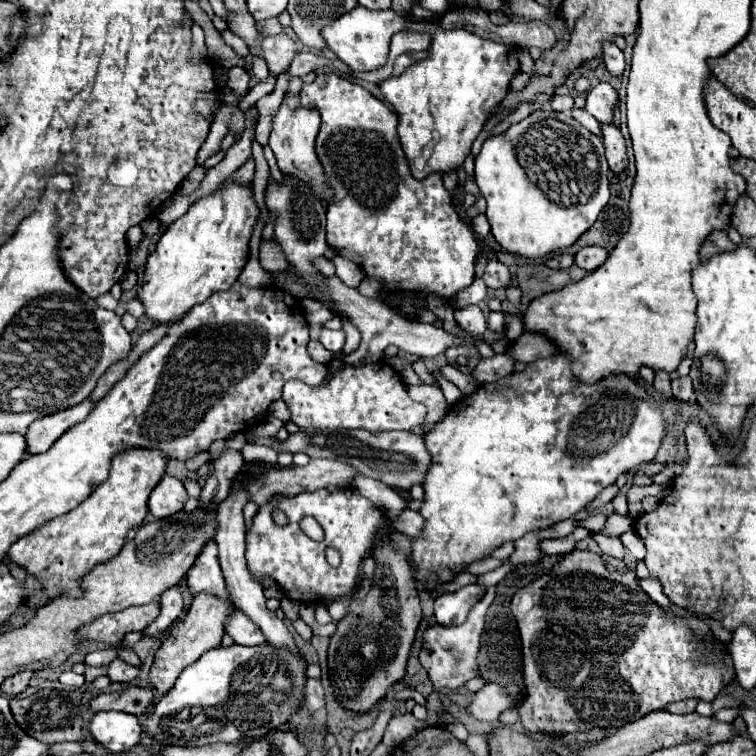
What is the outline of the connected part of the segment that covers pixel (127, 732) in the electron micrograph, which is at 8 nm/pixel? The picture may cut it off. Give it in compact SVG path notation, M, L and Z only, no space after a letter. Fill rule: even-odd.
M97 712L93 722L89 724L91 736L103 744L109 752L123 752L129 750L139 742L141 726L137 716L127 712Z

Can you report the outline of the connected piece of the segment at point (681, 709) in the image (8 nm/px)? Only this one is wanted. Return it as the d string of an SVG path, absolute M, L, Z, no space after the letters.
M689 698L689 700L677 702L677 704L669 704L665 710L667 710L667 712L675 712L675 714L689 714L689 712L693 712L693 710L695 710L697 702L699 702L699 700Z

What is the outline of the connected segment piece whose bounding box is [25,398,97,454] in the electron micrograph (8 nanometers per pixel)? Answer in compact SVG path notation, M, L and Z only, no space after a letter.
M87 398L73 408L67 408L67 410L61 410L57 414L49 414L49 416L35 420L25 434L27 454L41 454L41 452L49 450L49 446L59 436L63 436L71 426L83 422L89 416L89 412L95 408L95 404L97 404L95 400Z

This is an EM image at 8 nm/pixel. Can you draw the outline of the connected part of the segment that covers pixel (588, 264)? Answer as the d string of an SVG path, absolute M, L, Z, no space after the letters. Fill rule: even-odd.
M587 246L575 254L575 264L583 270L589 270L589 272L593 272L605 260L607 260L607 250L601 246Z

